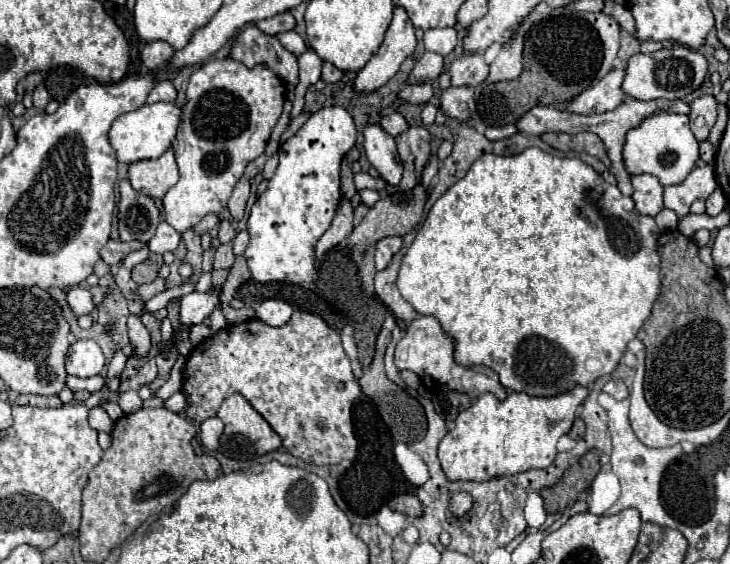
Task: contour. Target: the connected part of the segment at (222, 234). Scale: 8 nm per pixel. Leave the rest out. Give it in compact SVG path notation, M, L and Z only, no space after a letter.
M222 220L218 228L220 228L220 232L218 232L218 240L220 242L230 242L236 236L236 230L234 230L234 226L232 226L230 220Z

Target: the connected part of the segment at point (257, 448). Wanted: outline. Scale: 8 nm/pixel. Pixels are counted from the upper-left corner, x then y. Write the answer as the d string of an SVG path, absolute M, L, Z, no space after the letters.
M232 394L222 402L222 406L218 410L218 418L224 422L224 434L220 436L220 452L228 458L252 460L256 456L268 454L268 452L278 450L282 446L280 436L270 428L270 424L240 394Z

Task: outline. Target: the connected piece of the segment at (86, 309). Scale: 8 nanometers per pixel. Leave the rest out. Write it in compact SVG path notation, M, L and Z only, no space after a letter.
M74 286L70 290L64 290L64 294L66 294L66 302L68 302L68 306L70 306L70 310L74 312L76 318L94 312L96 304L92 300L92 292L90 290L80 288L80 286Z

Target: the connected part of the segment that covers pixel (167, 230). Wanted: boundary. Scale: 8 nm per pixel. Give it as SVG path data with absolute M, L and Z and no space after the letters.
M160 222L156 234L148 242L148 248L150 248L150 252L164 254L164 252L174 252L178 248L178 244L180 244L180 234L170 224Z

